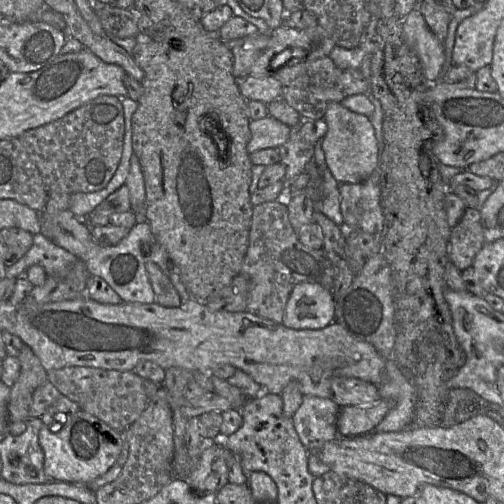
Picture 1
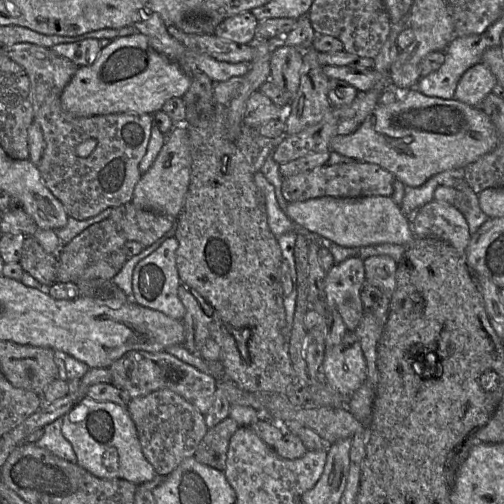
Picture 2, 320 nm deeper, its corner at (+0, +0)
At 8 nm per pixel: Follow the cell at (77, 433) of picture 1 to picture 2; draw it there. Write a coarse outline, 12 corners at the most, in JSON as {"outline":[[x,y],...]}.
{"outline":[[85,397],[62,417],[76,464],[141,485],[158,474],[127,407]]}

